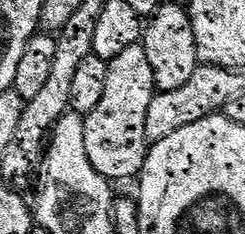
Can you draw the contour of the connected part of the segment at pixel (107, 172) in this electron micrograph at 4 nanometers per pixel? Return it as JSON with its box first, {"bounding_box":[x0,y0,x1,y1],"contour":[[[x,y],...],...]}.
{"bounding_box":[83,46,157,181],"contour":[[[142,46],[131,47],[121,57],[110,60],[103,100],[95,111],[86,116],[83,129],[89,161],[93,161],[93,169],[108,181],[134,180],[148,166],[147,118],[157,98],[155,86],[157,80],[151,56]]]}

